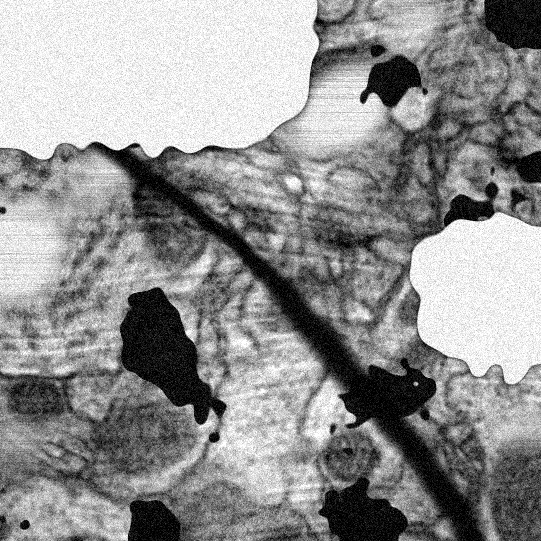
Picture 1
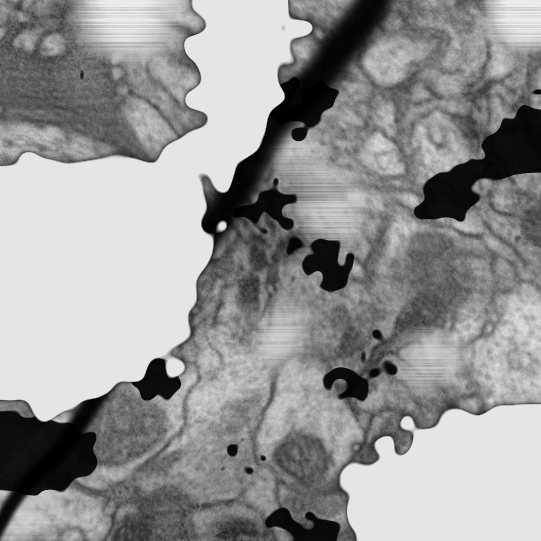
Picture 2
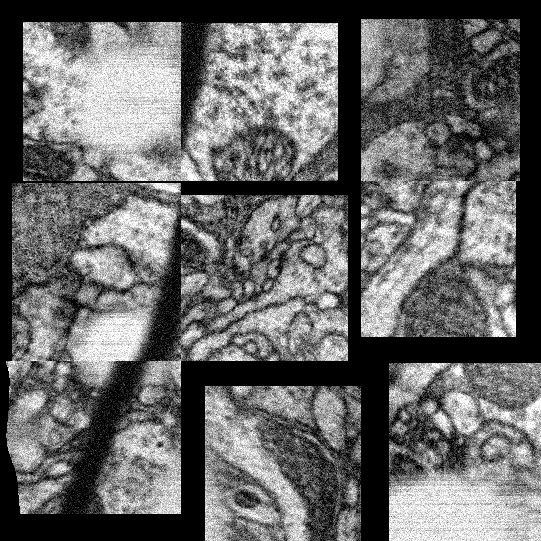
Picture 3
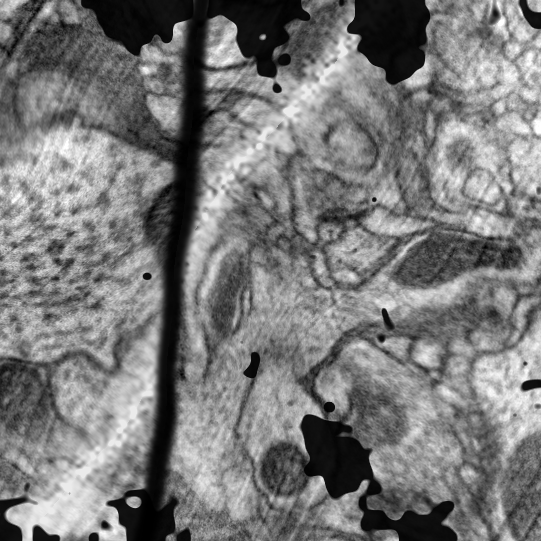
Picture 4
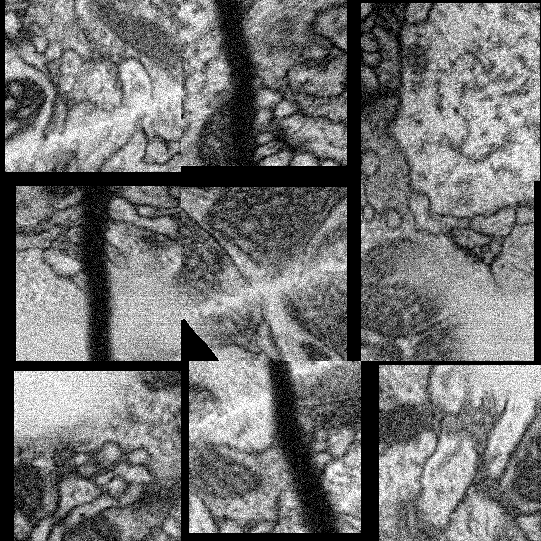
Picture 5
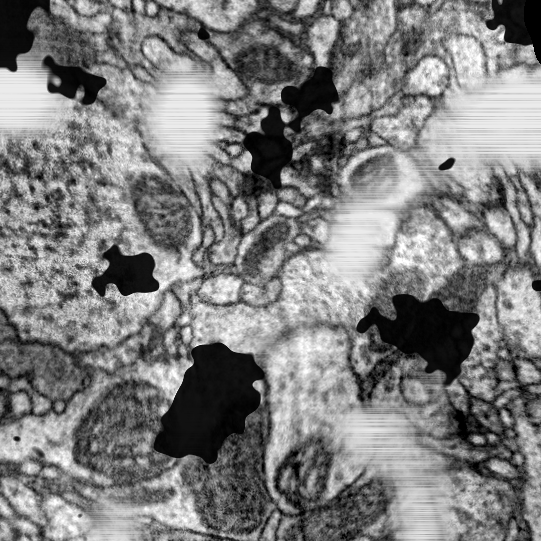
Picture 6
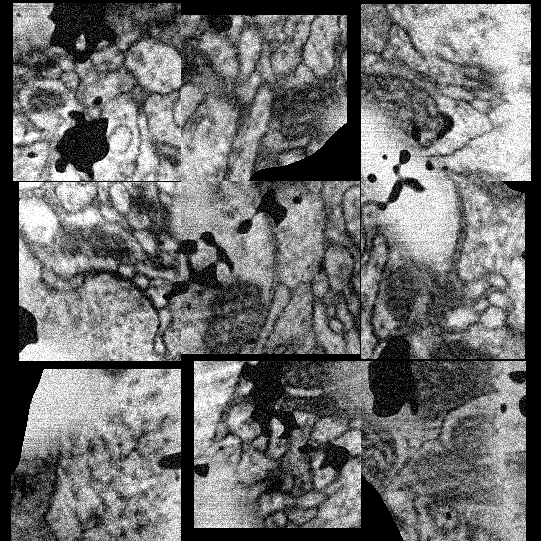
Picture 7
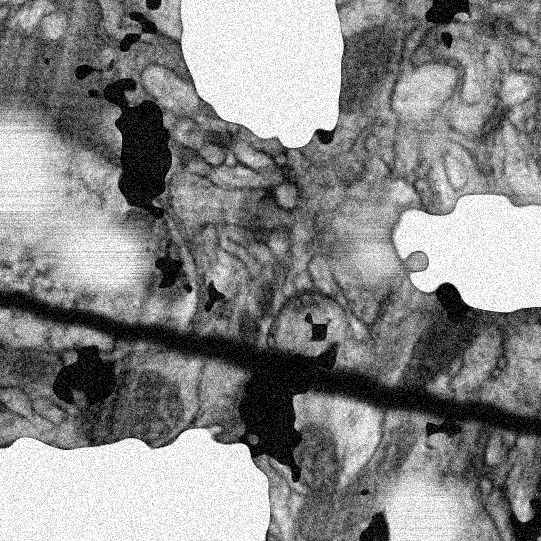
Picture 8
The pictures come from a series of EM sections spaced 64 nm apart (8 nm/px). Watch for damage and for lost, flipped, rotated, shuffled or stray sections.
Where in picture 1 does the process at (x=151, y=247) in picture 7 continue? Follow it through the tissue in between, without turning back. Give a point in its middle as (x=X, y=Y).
(x=277, y=238)

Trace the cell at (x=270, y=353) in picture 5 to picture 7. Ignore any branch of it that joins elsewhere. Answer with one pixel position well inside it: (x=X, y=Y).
(x=398, y=502)

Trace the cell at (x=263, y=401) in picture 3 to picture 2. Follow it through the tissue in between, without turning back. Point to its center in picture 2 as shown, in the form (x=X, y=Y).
(x=355, y=232)

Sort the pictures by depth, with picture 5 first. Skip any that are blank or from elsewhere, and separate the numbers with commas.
5, 6, 7, 8, 2, 1, 4, 3

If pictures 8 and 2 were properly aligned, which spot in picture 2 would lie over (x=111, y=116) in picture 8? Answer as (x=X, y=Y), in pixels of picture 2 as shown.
(x=125, y=113)

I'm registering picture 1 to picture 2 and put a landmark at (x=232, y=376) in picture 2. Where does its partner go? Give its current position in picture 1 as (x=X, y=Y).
(x=272, y=357)

